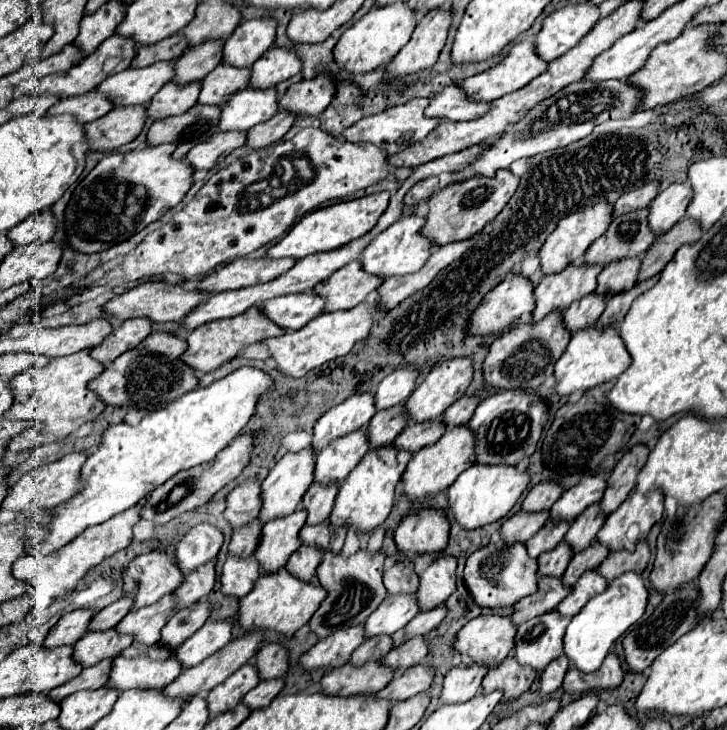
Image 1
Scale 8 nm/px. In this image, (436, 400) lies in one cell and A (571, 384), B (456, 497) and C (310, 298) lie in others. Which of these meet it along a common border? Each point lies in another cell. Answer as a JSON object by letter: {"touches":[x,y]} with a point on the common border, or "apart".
{"A":"apart","B":"apart","C":"apart"}

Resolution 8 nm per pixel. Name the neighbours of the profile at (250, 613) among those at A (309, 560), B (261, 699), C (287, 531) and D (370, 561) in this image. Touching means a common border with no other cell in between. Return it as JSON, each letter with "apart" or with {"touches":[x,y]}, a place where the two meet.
{"A":{"touches":[298,578]},"B":"apart","C":{"touches":[273,572]},"D":{"touches":[320,602]}}

